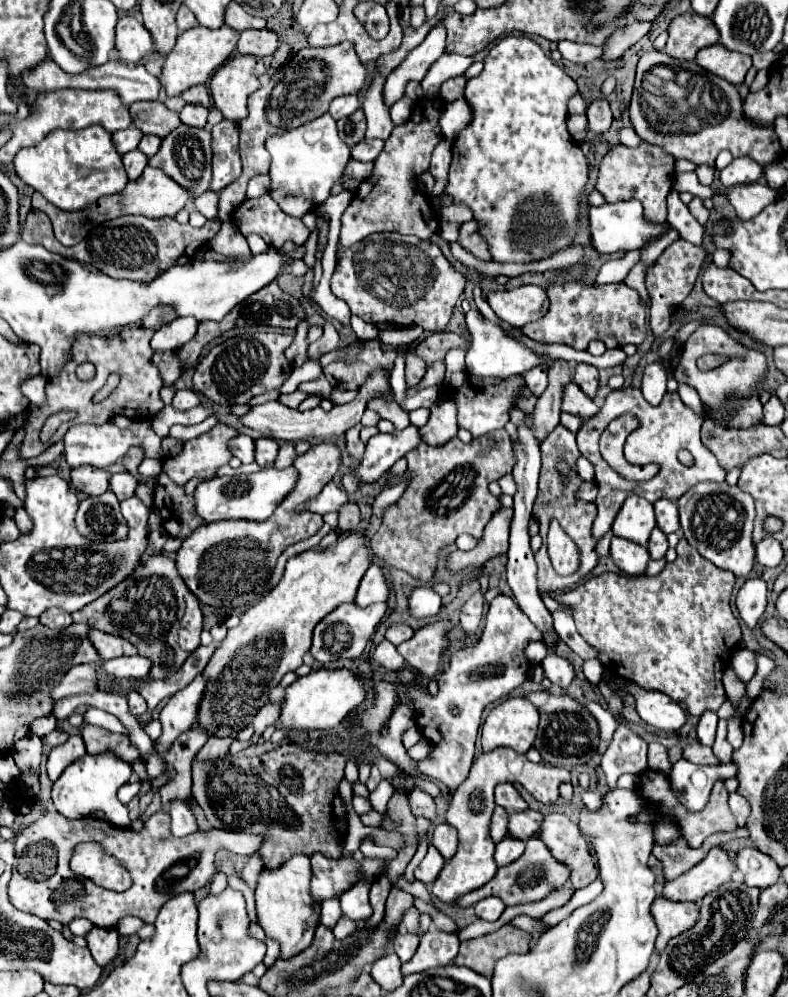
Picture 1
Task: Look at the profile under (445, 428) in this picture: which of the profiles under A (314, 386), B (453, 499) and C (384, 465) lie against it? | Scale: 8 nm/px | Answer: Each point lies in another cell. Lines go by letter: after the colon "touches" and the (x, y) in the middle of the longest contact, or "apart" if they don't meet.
A: apart
B: touches (438, 445)
C: touches (418, 435)

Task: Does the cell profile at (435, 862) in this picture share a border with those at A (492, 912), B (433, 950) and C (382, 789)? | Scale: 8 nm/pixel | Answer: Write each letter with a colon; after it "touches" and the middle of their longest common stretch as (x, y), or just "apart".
A: apart
B: apart
C: apart

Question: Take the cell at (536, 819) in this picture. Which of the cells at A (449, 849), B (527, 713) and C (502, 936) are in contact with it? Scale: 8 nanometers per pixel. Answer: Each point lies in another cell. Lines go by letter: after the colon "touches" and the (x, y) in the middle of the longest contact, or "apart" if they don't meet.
A: apart
B: apart
C: apart

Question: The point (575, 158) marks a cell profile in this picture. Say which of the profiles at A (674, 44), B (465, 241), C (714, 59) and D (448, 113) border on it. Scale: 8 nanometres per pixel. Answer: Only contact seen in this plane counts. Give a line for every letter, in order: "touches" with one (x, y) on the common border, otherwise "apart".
A: apart
B: touches (483, 237)
C: apart
D: touches (467, 124)

